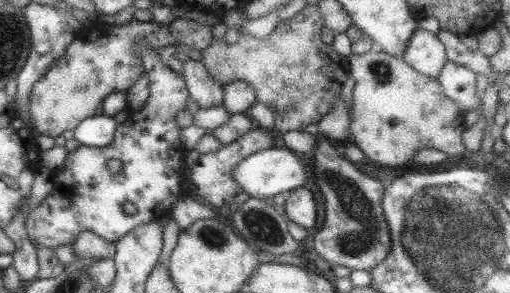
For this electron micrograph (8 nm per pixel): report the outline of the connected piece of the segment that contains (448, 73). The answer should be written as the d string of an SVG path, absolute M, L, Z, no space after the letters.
M446 61L441 68L437 81L442 92L451 101L454 101L461 112L480 111L481 99L476 96L476 75L468 68Z

